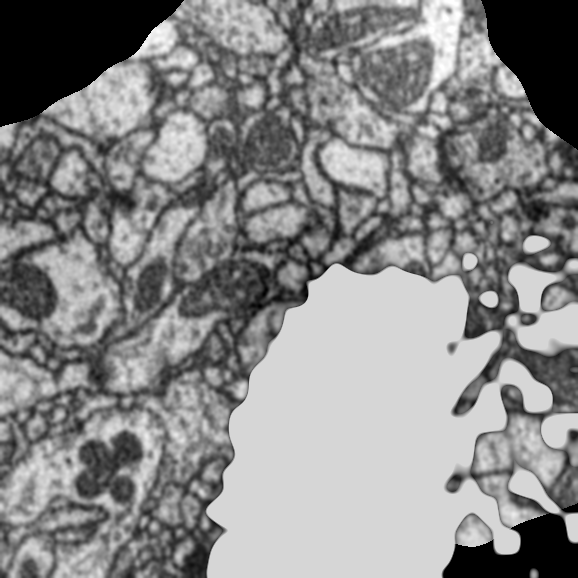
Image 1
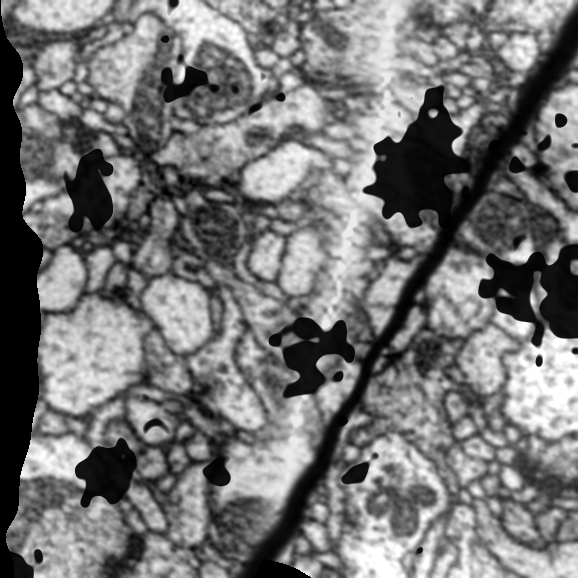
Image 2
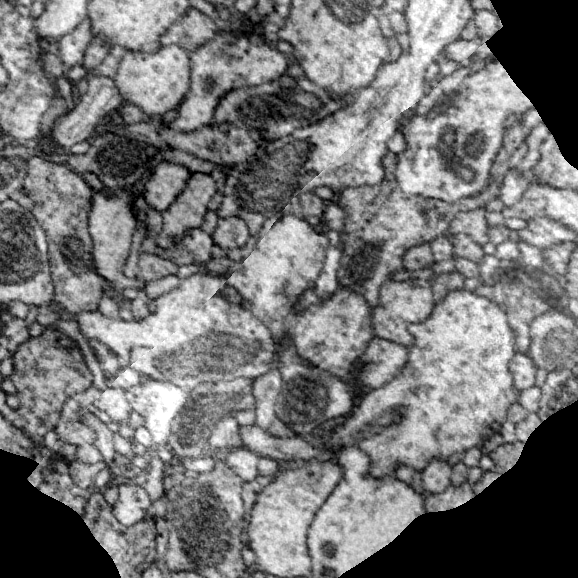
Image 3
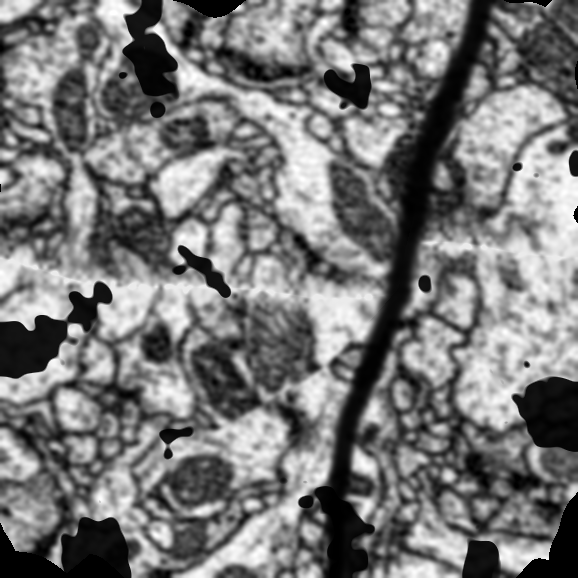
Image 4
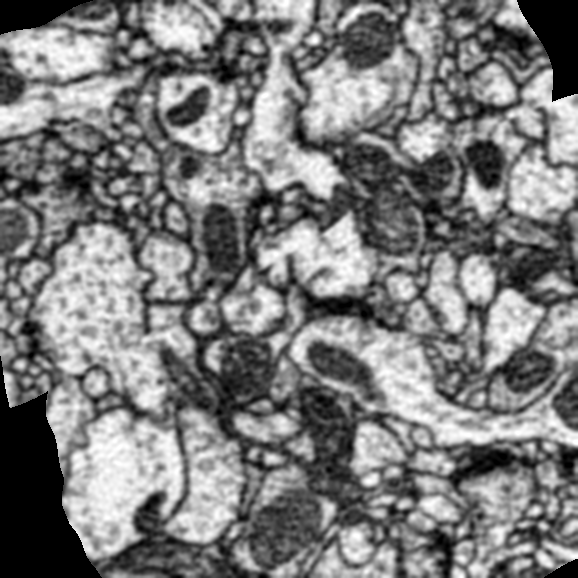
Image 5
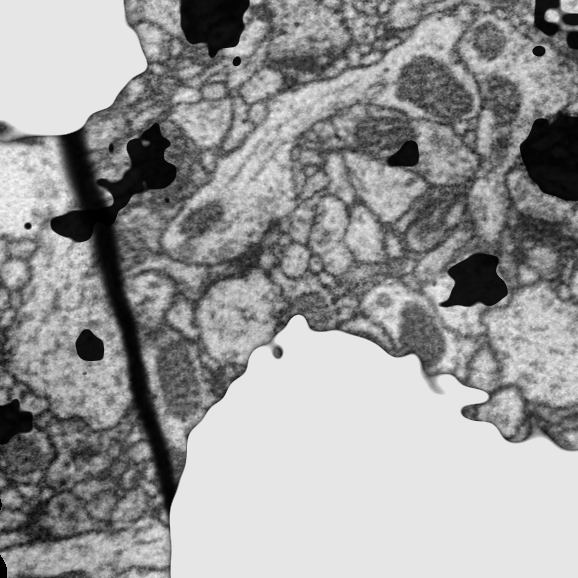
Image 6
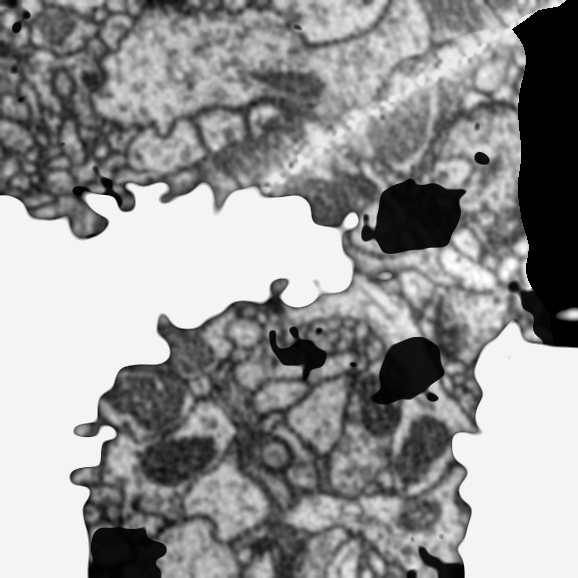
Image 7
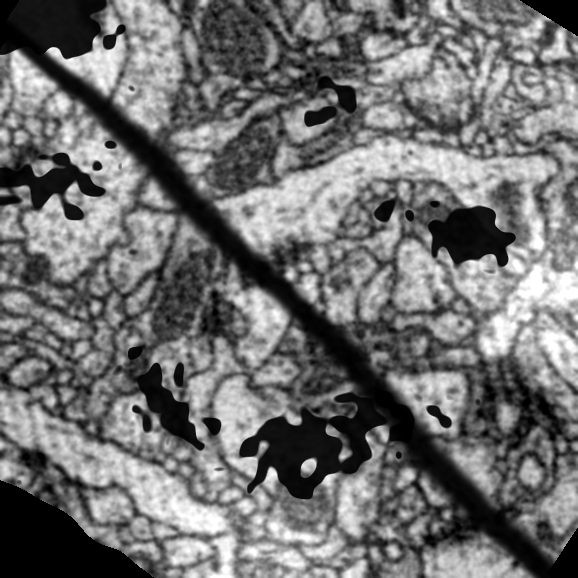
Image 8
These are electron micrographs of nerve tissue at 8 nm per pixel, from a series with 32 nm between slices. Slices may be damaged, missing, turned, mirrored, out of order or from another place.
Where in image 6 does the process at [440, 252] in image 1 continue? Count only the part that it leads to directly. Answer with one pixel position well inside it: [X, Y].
[257, 112]

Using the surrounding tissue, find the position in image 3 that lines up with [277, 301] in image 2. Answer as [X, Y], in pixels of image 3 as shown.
[207, 160]

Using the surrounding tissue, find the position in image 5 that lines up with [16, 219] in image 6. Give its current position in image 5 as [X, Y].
[111, 434]

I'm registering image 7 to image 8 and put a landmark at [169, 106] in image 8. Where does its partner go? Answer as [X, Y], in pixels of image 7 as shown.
[332, 108]

